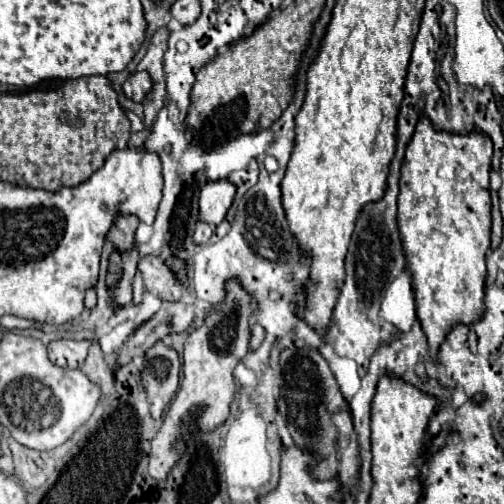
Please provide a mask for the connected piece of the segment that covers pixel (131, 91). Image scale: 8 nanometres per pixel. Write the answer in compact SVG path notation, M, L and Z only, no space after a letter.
M137 72L129 76L129 80L123 84L125 96L135 102L143 102L143 96L149 92L149 88L151 88L151 78L147 72Z

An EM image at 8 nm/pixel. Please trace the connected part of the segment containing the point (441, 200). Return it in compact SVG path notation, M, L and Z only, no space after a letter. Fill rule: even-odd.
M423 116L407 144L399 182L399 230L411 264L415 310L435 358L441 342L455 324L471 324L483 316L485 254L491 236L489 168L493 144L483 132L455 136L439 132Z

